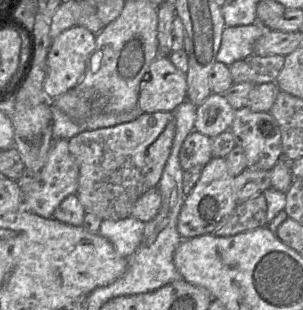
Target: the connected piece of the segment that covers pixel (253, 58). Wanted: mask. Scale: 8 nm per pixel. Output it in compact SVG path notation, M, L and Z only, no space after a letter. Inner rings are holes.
M249 55L229 66L235 84L249 82L254 85L276 82L285 62L283 55Z

